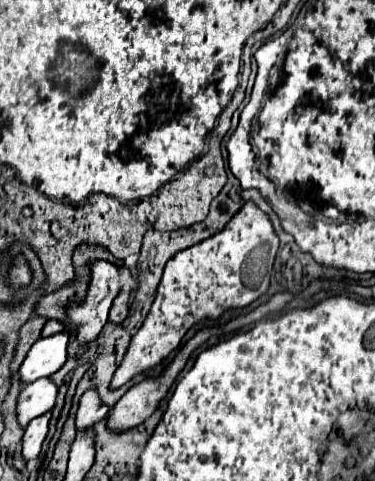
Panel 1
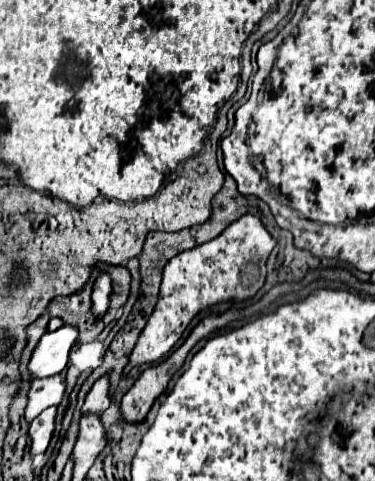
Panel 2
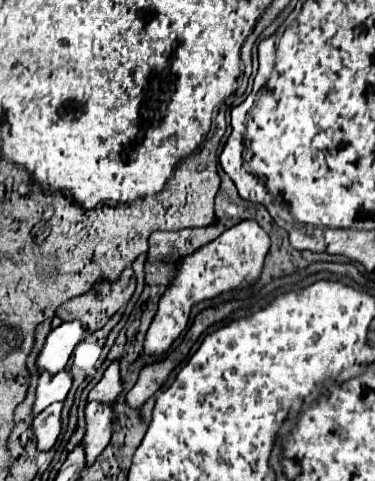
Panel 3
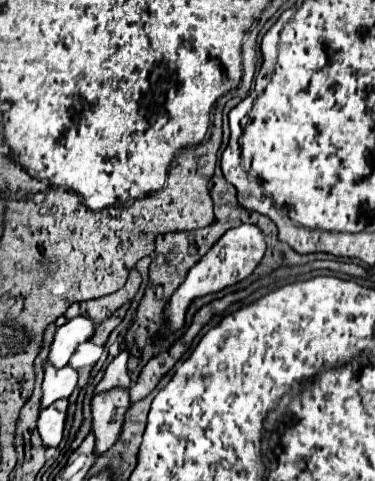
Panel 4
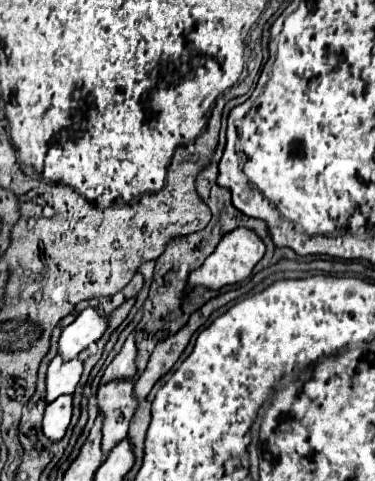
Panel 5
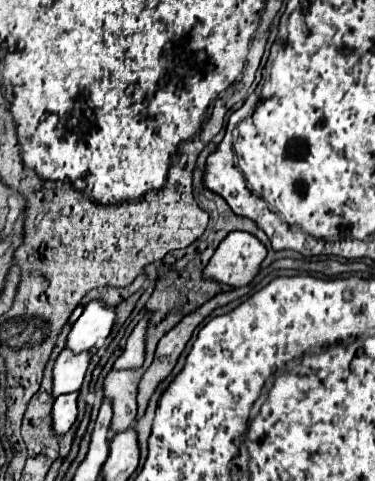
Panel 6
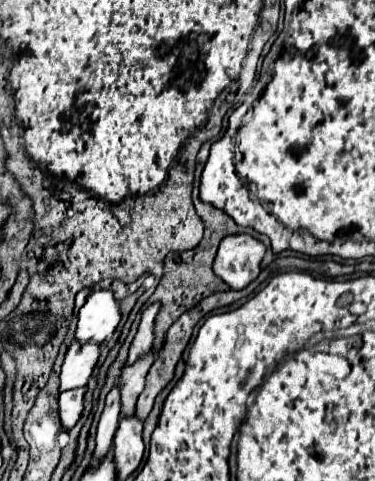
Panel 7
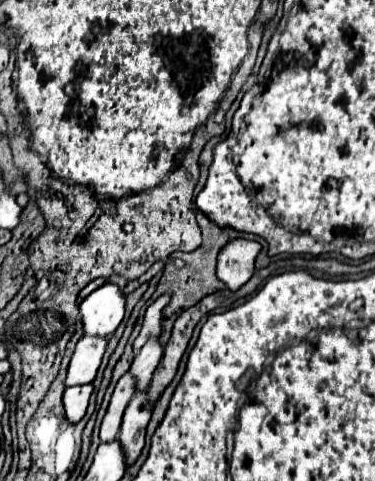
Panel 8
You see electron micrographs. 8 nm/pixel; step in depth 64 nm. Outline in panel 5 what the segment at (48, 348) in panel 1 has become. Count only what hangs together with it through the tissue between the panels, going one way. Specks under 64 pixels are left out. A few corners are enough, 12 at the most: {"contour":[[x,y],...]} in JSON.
{"contour":[[92,308],[62,330],[58,356],[76,358],[104,334],[106,320]]}

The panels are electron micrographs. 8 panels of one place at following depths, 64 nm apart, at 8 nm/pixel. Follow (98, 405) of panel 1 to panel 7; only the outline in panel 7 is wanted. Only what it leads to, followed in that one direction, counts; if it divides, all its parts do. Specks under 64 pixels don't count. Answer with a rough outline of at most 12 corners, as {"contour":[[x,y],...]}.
{"contour":[[160,304],[144,310],[126,364],[152,348],[152,326]]}

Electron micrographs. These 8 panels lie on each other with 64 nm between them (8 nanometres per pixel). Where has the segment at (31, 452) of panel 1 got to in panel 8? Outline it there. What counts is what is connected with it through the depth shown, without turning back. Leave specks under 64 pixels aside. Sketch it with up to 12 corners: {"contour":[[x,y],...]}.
{"contour":[[92,384],[64,390],[64,410],[70,424],[86,414]]}

